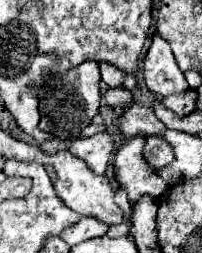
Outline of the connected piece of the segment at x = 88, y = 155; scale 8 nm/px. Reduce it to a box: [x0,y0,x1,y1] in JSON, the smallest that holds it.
[69,133,113,175]

